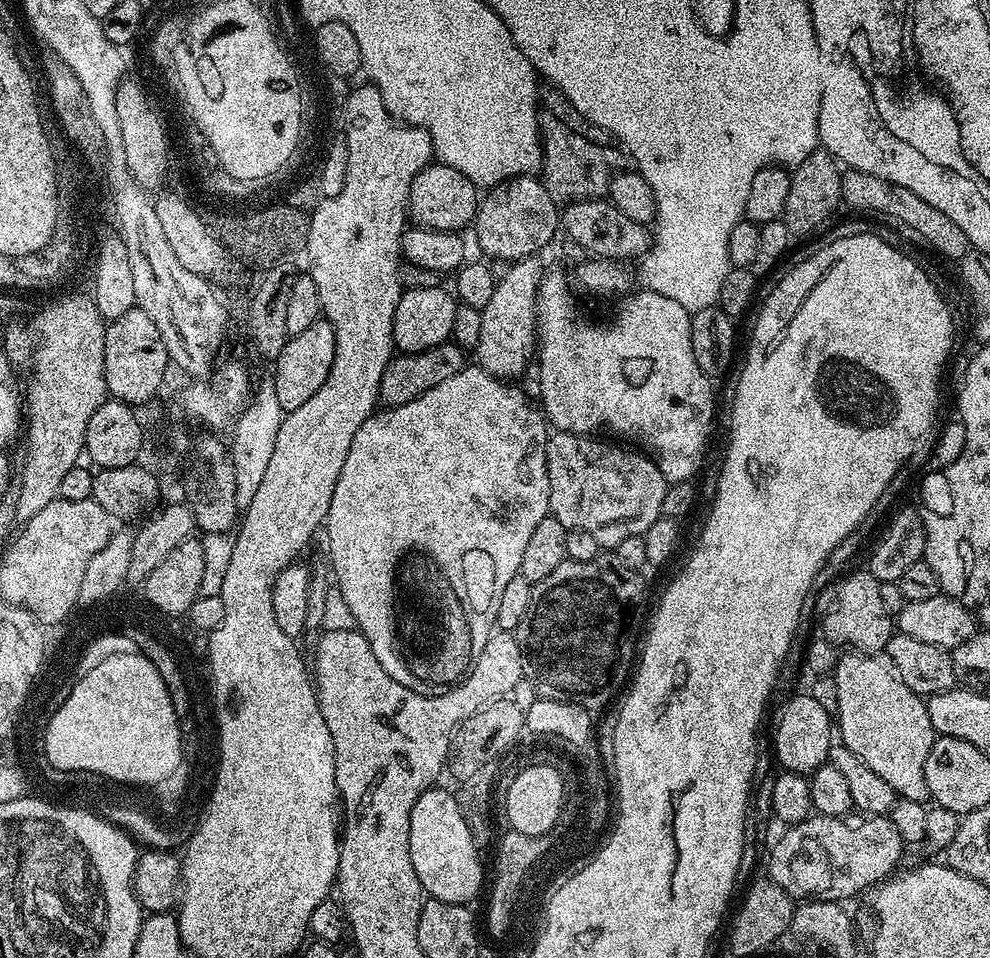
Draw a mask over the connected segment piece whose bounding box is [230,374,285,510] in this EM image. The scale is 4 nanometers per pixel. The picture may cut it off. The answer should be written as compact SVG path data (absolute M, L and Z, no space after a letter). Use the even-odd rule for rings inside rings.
M265 374L257 384L255 381L254 391L231 429L230 455L236 479L237 509L243 510L250 506L250 498L254 498L258 485L262 483L266 466L274 455L274 438L278 438L278 426L282 426L284 414L284 408L278 406L278 390L274 390L274 378L271 374Z

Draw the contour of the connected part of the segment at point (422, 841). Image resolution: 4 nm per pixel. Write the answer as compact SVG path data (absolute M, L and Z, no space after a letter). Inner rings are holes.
M441 786L428 788L410 810L410 862L418 874L421 889L431 899L455 904L468 904L484 884L481 849L476 848L453 793Z

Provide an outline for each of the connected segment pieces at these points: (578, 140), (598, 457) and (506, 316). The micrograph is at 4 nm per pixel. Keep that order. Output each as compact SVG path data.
M547 114L540 118L540 146L544 150L542 179L550 198L558 206L567 206L576 200L595 200L607 193L612 184L614 167L608 157L609 149L582 138L566 122Z
M553 431L548 437L548 445L546 450L546 470L548 471L548 481L550 482L550 502L548 503L549 513L558 518L558 522L562 522L562 526L566 526L570 530L586 530L586 534L590 534L594 538L594 542L600 544L601 549L615 550L620 542L626 538L634 538L635 536L643 536L646 530L650 530L650 526L654 526L654 522L661 517L660 507L669 487L669 483L664 479L663 474L658 470L658 466L653 462L651 456L639 451L633 450L628 446L621 446L619 443L607 444L604 440L596 440L595 435L581 434L578 432L561 432Z
M527 256L525 260L517 260L512 265L512 269L510 270L510 274L506 274L506 278L502 278L501 280L496 281L496 285L494 286L494 294L490 298L490 302L487 304L485 308L480 309L480 313L482 314L482 330L478 334L478 346L474 349L474 356L477 356L479 367L485 368L490 375L495 376L505 382L515 381L515 376L520 376L524 371L528 368L528 363L533 363L534 353L538 348L538 333L536 331L536 300L540 296L540 280L545 274L546 268L545 265L542 266L539 264L539 259L536 256Z

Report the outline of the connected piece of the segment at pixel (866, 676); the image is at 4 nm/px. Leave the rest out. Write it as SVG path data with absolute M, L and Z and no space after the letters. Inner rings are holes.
M849 651L844 655L837 659L834 673L834 724L839 739L858 754L878 778L883 778L900 800L924 804L929 799L926 754L930 754L930 746L934 746L937 738L927 703L902 682L898 666L894 666L886 654Z

